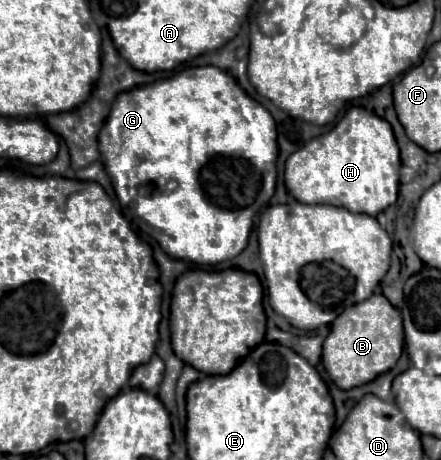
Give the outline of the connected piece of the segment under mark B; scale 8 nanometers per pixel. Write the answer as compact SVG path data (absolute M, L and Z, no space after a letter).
M374 294L368 300L346 308L334 322L332 332L324 340L322 364L330 380L340 390L350 390L372 382L376 376L388 372L396 366L404 346L402 316L382 294Z

